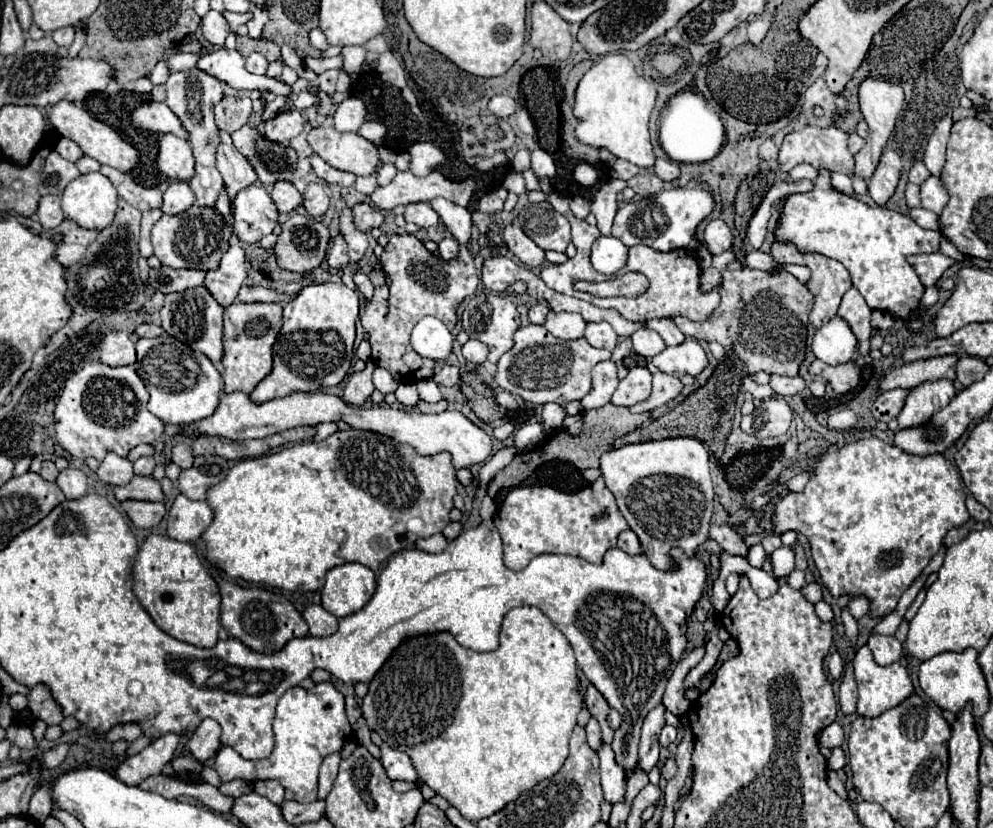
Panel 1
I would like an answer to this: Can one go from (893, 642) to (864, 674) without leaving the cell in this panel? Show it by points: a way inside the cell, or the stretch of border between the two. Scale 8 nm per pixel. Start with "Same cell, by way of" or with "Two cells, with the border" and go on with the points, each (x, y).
Two cells, with the border (867, 644), (872, 651), (873, 659), (877, 665), (886, 667), (887, 665), (899, 662)

